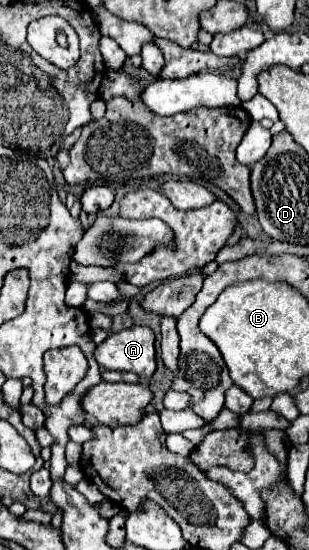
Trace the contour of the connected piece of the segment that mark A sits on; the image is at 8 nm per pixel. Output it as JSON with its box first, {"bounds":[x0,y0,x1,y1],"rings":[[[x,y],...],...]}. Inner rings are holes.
{"bounds":[95,325,155,379],"rings":[[[139,325],[111,333],[97,345],[95,359],[103,369],[133,371],[149,379],[155,373],[155,333]]]}

